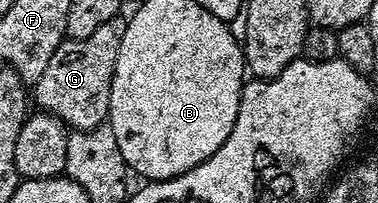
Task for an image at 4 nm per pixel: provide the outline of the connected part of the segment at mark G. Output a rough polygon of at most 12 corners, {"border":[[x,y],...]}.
{"border":[[126,22],[65,38],[34,103],[65,127],[108,117]]}

